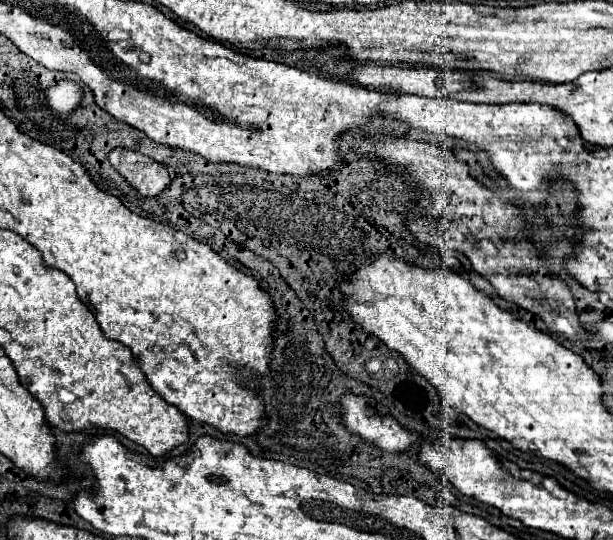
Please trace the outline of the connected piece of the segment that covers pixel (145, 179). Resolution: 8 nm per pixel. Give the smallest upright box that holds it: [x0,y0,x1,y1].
[108,148,170,198]

